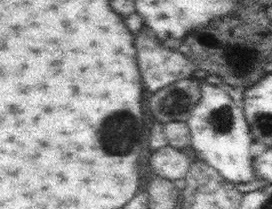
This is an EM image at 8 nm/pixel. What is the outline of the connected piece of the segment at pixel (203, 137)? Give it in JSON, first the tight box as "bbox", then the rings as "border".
{"bbox":[185,79,255,183],"border":[[[199,79],[200,99],[192,107],[190,117],[185,121],[190,130],[190,145],[194,149],[195,159],[200,159],[216,170],[222,178],[234,183],[255,181],[254,158],[250,154],[252,139],[247,119],[242,107],[238,107],[226,89],[211,85]]]}

